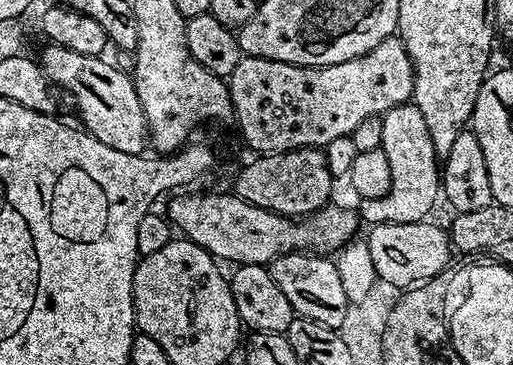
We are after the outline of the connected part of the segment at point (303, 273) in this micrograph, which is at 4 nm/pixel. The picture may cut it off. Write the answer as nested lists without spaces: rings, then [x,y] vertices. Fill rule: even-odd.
[[[293,251],[274,259],[267,268],[274,283],[278,283],[282,295],[290,299],[293,314],[339,330],[342,319],[346,319],[349,300],[342,287],[342,275],[331,256],[311,251]]]

